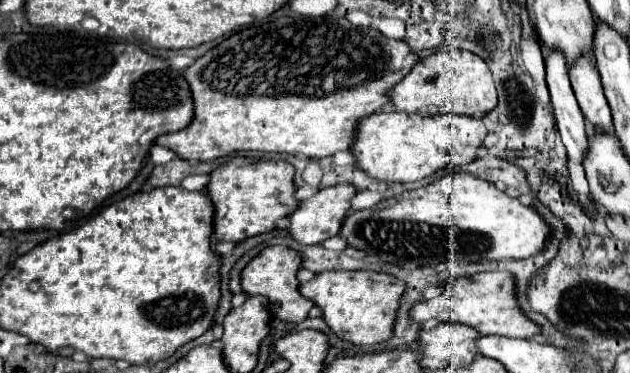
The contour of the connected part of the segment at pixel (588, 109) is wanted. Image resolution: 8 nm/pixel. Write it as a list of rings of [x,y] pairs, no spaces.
[[[573,63],[569,69],[571,85],[577,97],[577,103],[587,119],[587,123],[599,133],[613,133],[611,109],[605,99],[601,79],[597,75],[595,63]]]

